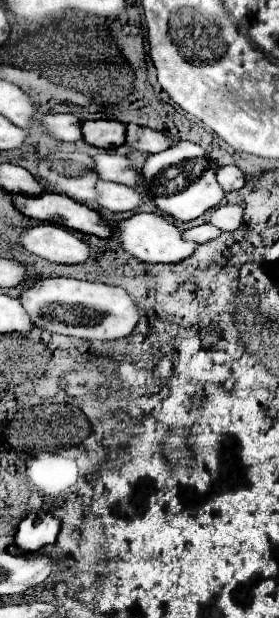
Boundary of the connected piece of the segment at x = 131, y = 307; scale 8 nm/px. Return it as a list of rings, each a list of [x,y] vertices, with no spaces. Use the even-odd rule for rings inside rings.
[[[44,278],[22,290],[20,302],[38,324],[38,328],[76,336],[84,340],[116,340],[130,336],[140,320],[140,310],[132,296],[120,288],[102,282],[84,282],[74,278]]]

